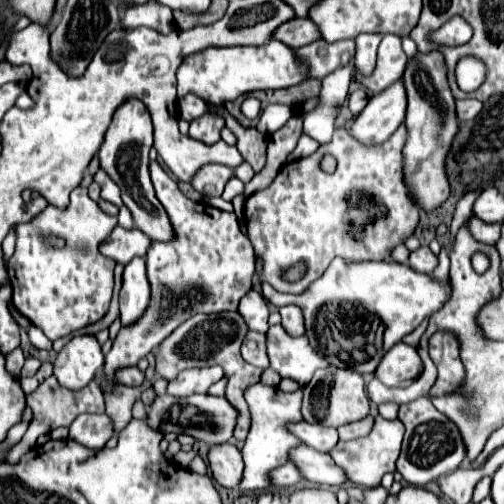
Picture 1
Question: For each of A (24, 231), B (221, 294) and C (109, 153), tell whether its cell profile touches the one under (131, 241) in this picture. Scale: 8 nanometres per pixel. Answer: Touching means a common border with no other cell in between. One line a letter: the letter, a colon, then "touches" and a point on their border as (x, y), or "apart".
A: touches (100, 244)
B: touches (148, 249)
C: touches (143, 232)

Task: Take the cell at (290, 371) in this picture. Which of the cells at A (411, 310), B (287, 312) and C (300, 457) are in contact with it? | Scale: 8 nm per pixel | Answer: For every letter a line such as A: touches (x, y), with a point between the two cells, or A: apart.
A: touches (316, 350)
B: touches (288, 333)
C: apart

